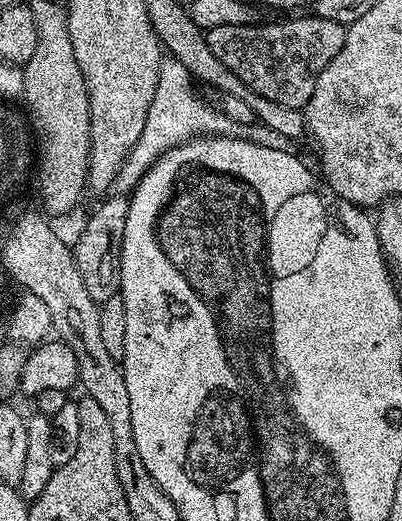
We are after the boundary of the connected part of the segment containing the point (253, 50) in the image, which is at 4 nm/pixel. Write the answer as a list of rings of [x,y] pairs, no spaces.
[[[287,16],[284,22],[267,22],[262,24],[259,22],[250,22],[249,24],[225,24],[218,26],[212,30],[206,31],[209,48],[213,50],[213,55],[217,56],[225,64],[226,68],[234,72],[244,81],[247,87],[255,90],[261,97],[267,97],[271,101],[276,101],[278,105],[287,105],[298,108],[306,107],[308,100],[313,96],[313,88],[317,88],[317,76],[321,76],[321,72],[325,72],[325,68],[333,60],[333,56],[337,56],[337,52],[341,52],[341,44],[345,44],[345,36],[347,35],[347,27],[342,26],[337,20],[325,20],[308,16],[308,18],[295,18],[299,16]]]

